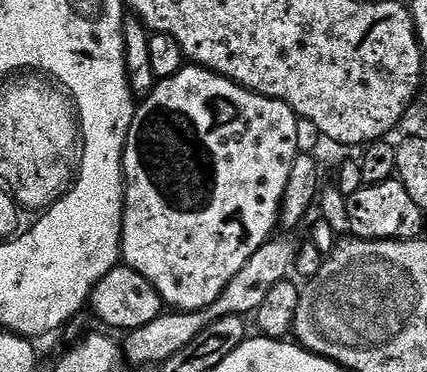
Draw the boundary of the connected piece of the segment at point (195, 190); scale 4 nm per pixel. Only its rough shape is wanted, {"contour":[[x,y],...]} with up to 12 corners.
{"contour":[[194,63],[123,148],[121,261],[201,313],[272,240],[300,118]]}

